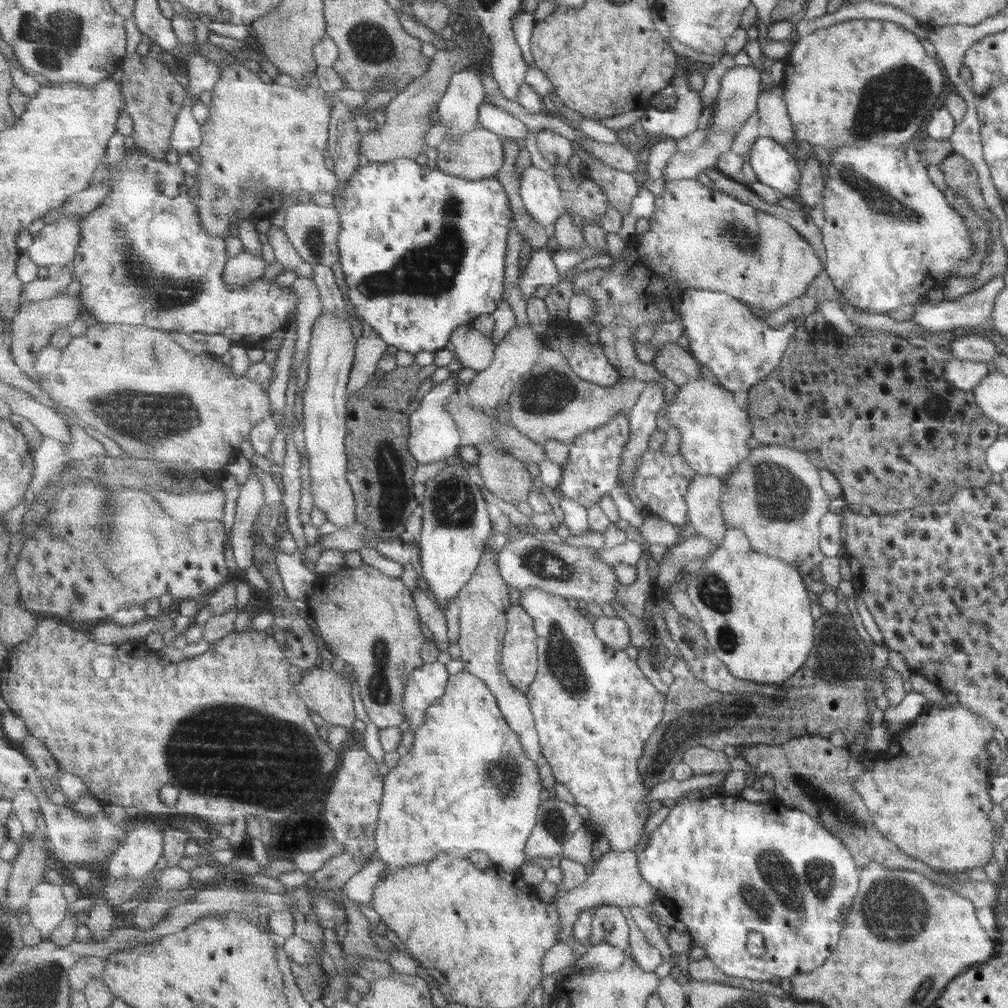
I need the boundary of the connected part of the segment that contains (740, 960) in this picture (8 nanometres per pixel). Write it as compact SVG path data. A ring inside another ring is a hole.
M718 795L705 799L682 800L680 804L671 805L671 812L664 823L650 834L650 842L645 850L639 853L640 870L642 876L654 888L659 890L660 900L671 911L675 920L681 920L693 936L695 946L704 948L706 957L712 960L722 973L735 978L748 979L750 981L771 981L772 978L792 979L800 972L808 973L816 970L824 964L839 943L842 924L848 916L853 898L859 889L859 871L850 851L844 843L825 829L815 818L801 810L784 806L784 803L776 798L770 798L765 803L748 802L740 796ZM750 931L756 931L764 936L768 948L760 958L750 956L746 950L746 936Z

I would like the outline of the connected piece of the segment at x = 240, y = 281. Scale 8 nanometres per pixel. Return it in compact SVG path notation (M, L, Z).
M245 249L238 256L232 257L228 261L225 281L230 284L232 289L240 289L246 287L246 284L262 278L266 271L272 268L272 265L263 257L255 257Z

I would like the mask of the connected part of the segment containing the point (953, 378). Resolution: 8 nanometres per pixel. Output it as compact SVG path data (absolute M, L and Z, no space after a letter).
M952 357L941 363L944 378L956 388L971 391L988 373L986 363Z

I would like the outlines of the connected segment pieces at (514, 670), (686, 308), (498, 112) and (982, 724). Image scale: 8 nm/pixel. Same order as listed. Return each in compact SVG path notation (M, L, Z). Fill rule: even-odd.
M519 603L510 607L508 621L503 650L505 675L527 694L539 676L539 635L535 618Z
M691 289L688 290L684 297L680 300L680 311L681 316L683 317L684 325L686 328L686 336L690 340L689 341L689 349L696 357L696 360L700 365L706 366L706 368L710 369L710 372L714 374L716 378L718 378L718 382L720 382L722 387L725 387L726 390L730 390L732 393L740 392L740 390L749 391L754 385L758 384L767 374L770 374L778 363L782 360L782 356L784 356L784 350L786 350L786 346L788 346L788 342L790 342L790 334L788 334L788 330L784 330L784 328L770 328L767 325L766 321L763 319L758 320L757 316L752 316L752 312L750 312L750 308L748 305L744 306L742 302L739 301L736 297L732 295L725 294L724 292L716 292L710 290L698 290Z
M484 103L481 106L479 119L484 128L497 132L502 138L510 137L510 140L522 146L528 138L530 128L521 118L492 103Z
M961 702L950 703L948 707L944 706L938 708L936 706L927 706L926 710L916 718L912 724L902 729L891 729L893 736L891 736L891 746L888 750L883 750L876 755L874 759L874 766L869 771L865 771L857 780L853 782L856 792L861 796L864 804L868 807L869 813L872 816L873 823L876 828L889 840L892 841L902 852L908 854L912 858L921 860L924 864L931 866L936 870L943 870L946 873L955 874L957 872L964 872L967 868L974 868L974 866L983 867L989 858L993 855L993 846L1001 837L1002 826L997 826L988 818L988 813L996 805L990 798L988 789L990 784L990 770L991 766L990 756L986 752L986 744L993 739L995 729L993 724L981 717L981 714L972 712L965 704Z

